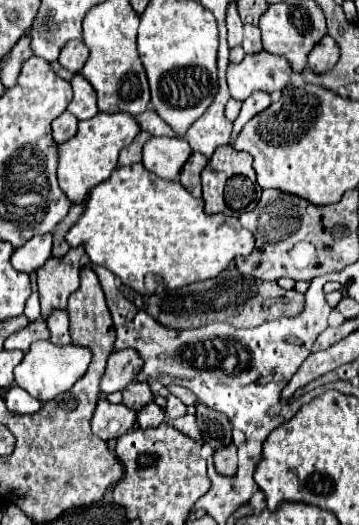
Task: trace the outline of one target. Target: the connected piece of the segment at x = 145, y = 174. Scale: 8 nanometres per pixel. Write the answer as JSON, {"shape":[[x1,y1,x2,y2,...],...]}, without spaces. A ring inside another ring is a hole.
{"shape":[[141,163,131,167,117,167,111,177,91,189,85,211,77,223,67,231,65,241,69,247,83,247,93,265,105,265,117,275,127,287,153,295,165,289,177,289,195,281,205,281,217,277,237,255,249,255,253,251,253,235,241,227,237,217,207,215,203,211,203,201,195,199,179,181,163,181],[145,277,157,277,157,289,145,289]]}

